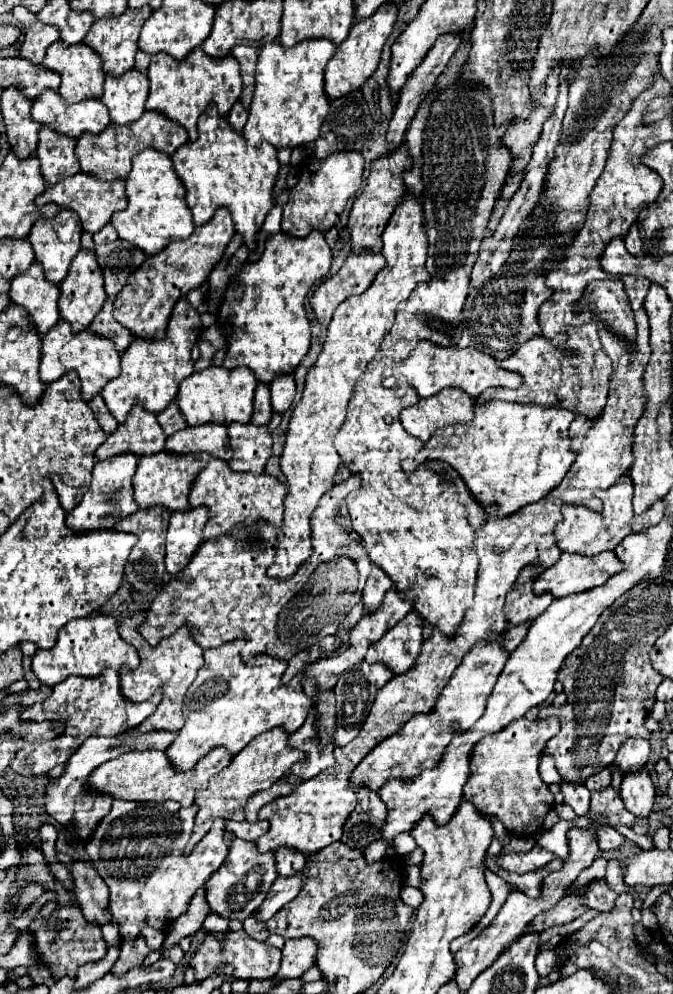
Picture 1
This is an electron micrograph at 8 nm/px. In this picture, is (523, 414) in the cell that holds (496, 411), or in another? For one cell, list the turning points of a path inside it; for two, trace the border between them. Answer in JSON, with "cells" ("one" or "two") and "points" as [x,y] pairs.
{"cells":"one","points":[[509,413]]}

